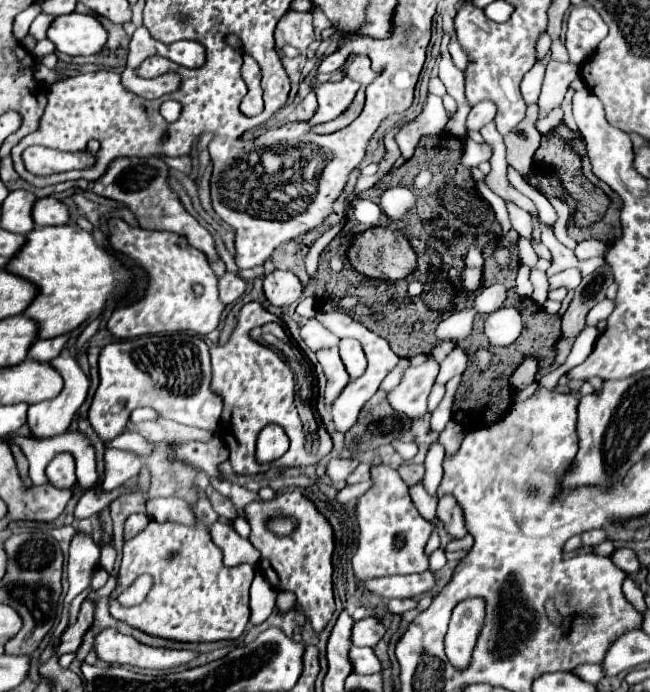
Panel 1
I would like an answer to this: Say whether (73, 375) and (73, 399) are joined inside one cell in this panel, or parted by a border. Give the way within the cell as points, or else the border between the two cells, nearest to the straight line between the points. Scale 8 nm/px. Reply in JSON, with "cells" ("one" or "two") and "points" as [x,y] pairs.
{"cells":"one","points":[[76,387]]}

